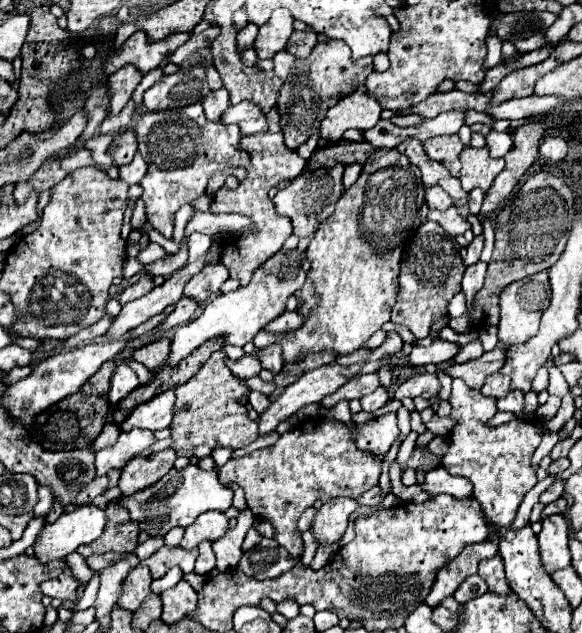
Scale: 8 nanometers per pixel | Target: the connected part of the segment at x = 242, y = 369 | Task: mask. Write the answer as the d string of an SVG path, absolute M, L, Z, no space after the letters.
M257 350L251 354L245 354L241 360L231 362L229 358L225 358L225 364L229 366L229 370L239 376L239 378L251 378L257 376L261 372L261 362L257 360Z

